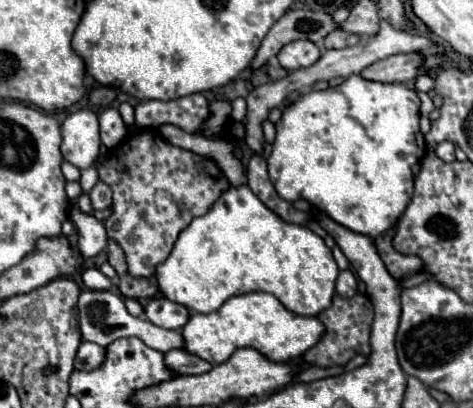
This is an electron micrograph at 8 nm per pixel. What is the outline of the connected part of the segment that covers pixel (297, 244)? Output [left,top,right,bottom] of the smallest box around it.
[155,185,339,315]

